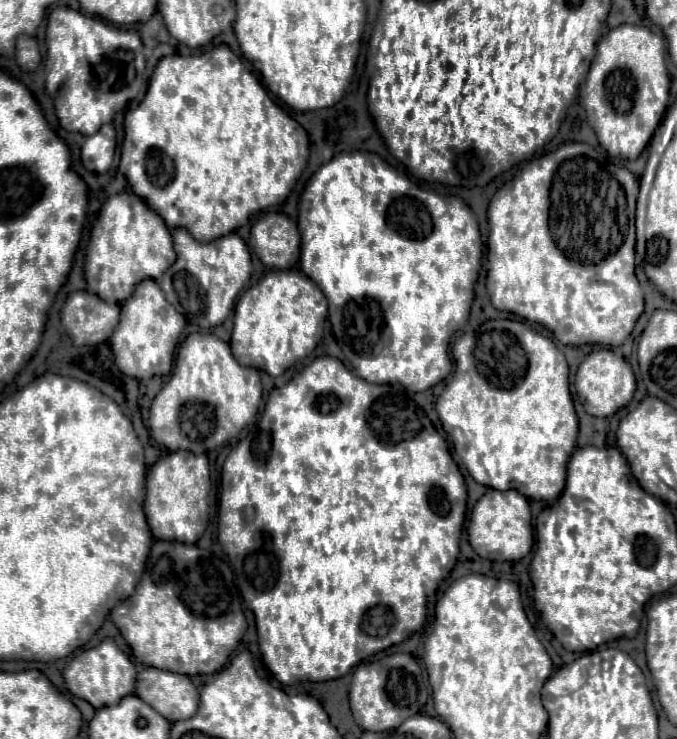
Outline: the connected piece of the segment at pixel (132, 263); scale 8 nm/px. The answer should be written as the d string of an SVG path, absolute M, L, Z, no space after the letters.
M117 193L105 201L91 229L85 253L87 289L107 303L123 303L143 279L159 279L175 261L171 233L153 209L135 193Z

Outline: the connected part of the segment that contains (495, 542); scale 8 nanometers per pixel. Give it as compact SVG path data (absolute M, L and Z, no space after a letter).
M489 489L473 507L469 521L469 543L475 553L489 561L519 561L533 547L533 527L531 527L531 509L525 495L511 491Z

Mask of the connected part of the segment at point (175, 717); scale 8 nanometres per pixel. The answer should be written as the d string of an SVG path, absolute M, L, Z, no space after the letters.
M145 667L137 675L135 693L171 723L189 719L197 713L199 691L187 675Z

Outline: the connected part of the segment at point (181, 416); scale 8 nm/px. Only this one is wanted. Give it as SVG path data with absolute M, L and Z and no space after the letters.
M191 333L177 351L177 359L175 359L169 381L163 385L163 389L155 395L155 399L151 403L149 429L151 429L153 439L159 445L165 445L171 451L189 449L199 455L199 453L215 449L215 447L223 445L225 441L237 437L243 431L243 427L255 419L259 405L261 405L259 371L239 365L231 355L231 347L225 341L221 341L219 337Z

